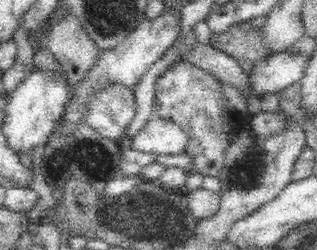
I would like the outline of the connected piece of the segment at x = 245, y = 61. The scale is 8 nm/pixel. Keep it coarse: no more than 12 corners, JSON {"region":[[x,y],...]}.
{"region":[[235,24],[210,44],[235,57],[245,74],[272,54],[258,30]]}

